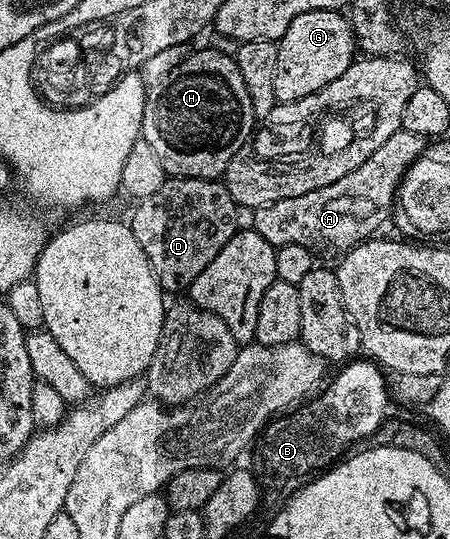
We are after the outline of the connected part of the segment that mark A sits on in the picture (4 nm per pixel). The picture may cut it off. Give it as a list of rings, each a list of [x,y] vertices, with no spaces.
[[[399,128],[391,139],[387,139],[387,143],[383,143],[383,147],[375,150],[367,163],[359,163],[351,175],[343,175],[343,179],[327,183],[327,187],[307,191],[307,195],[295,195],[291,199],[279,199],[263,206],[252,214],[251,227],[274,247],[299,243],[317,251],[348,251],[372,238],[376,234],[373,232],[388,219],[389,212],[395,209],[395,198],[405,173],[426,148],[426,138]]]

